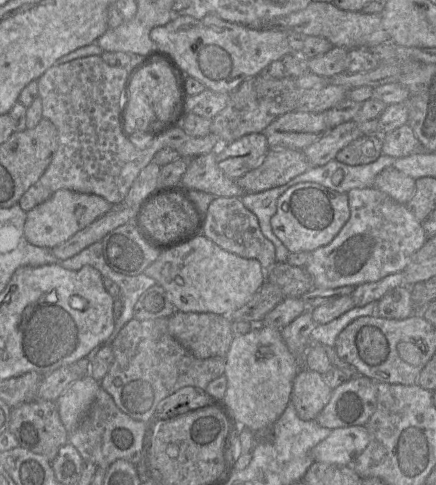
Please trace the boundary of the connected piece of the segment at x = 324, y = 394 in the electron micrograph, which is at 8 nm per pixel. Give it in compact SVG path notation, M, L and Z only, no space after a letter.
M301 368L293 380L291 401L301 419L315 420L329 402L332 391L324 375Z

